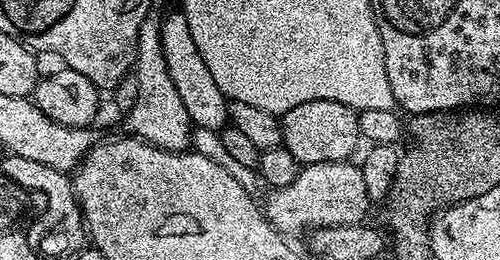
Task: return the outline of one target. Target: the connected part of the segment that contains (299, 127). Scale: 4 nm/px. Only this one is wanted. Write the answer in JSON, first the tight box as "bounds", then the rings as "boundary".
{"bounds":[281,99,361,165],"boundary":[[[314,99],[297,105],[281,116],[283,125],[283,148],[288,150],[299,165],[337,161],[342,163],[352,158],[355,146],[361,143],[359,112],[341,101]]]}

